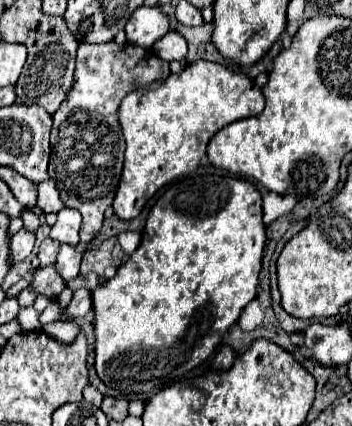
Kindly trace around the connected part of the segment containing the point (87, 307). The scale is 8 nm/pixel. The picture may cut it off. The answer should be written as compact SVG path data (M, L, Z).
M77 290L73 294L73 300L71 304L67 306L67 314L73 318L73 320L79 320L79 318L85 318L93 312L93 298L91 298L91 292L89 290Z

